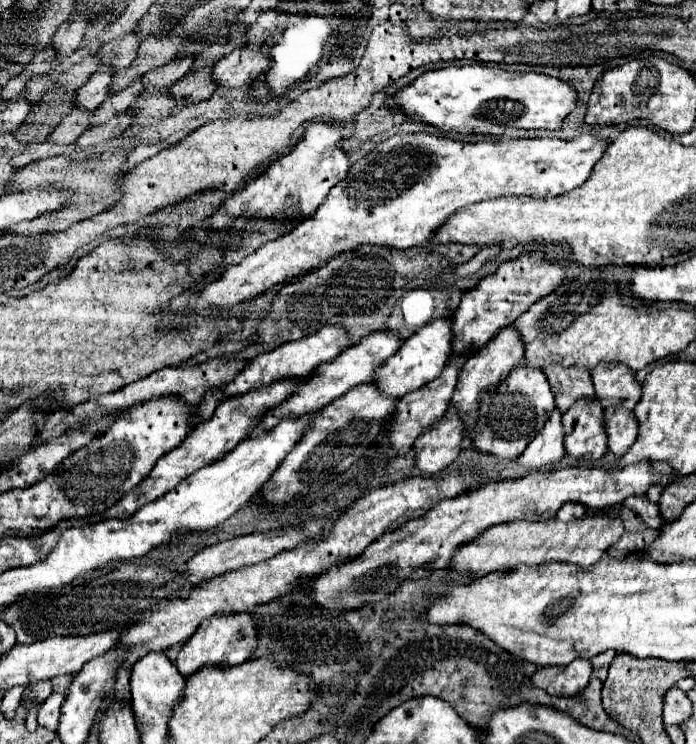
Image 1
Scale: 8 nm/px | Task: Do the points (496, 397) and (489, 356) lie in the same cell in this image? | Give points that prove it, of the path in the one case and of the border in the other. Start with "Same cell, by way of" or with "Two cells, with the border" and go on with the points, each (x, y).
Two cells, with the border (468, 439), (472, 429), (475, 427), (475, 418), (477, 417), (477, 410), (479, 409), (480, 399), (484, 391), (495, 388), (513, 368), (522, 365)

